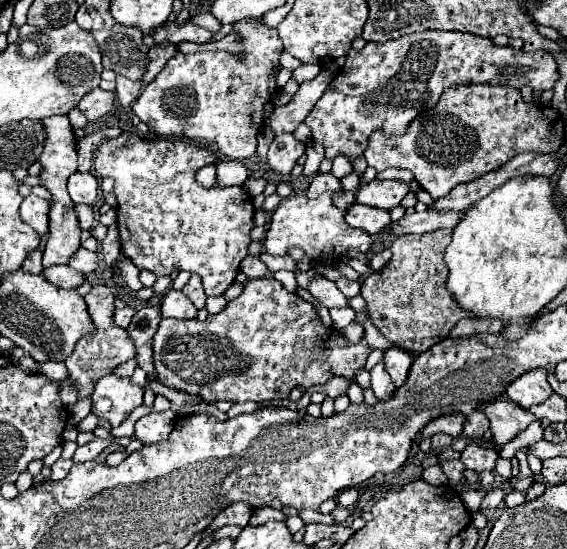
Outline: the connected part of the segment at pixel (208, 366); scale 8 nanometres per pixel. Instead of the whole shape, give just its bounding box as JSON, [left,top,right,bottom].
[154,278,372,402]

